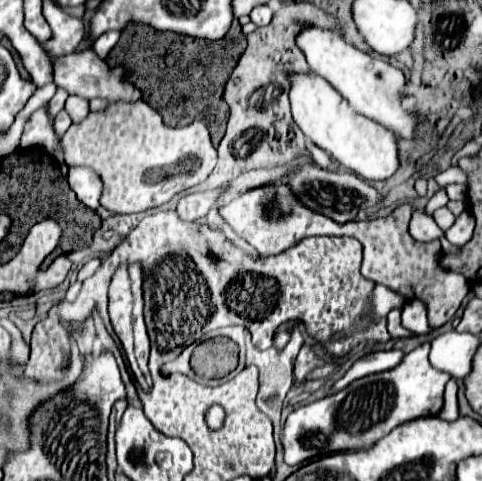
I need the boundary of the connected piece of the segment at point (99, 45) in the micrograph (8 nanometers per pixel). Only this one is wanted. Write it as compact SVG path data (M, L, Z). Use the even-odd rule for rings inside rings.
M106 32L106 34L102 34L102 36L94 42L92 50L94 50L100 58L106 58L108 52L110 52L110 50L114 48L114 44L118 42L118 38L120 38L120 32Z

